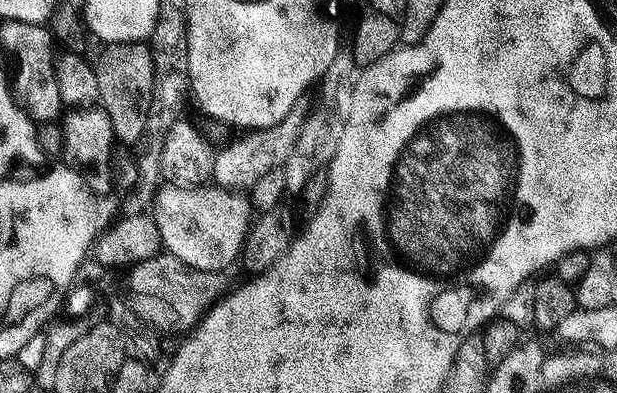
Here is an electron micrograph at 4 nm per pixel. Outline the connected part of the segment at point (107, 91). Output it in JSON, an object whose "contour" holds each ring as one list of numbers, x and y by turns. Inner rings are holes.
{"contour":[[150,43,142,44,109,44,102,49,103,57,97,60,99,74,99,100,104,112,109,114,113,122,113,134,116,141,123,146,135,146,143,139,143,131,147,125,149,114,149,102,153,98,153,86,155,85,155,63,151,53]]}

